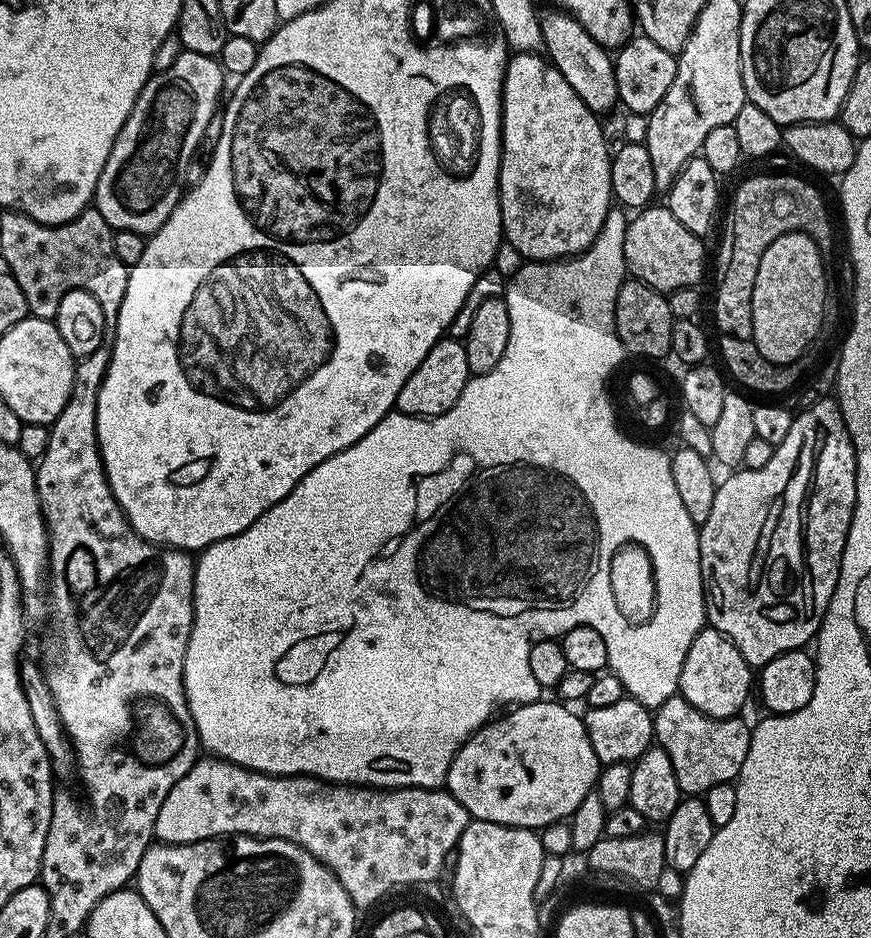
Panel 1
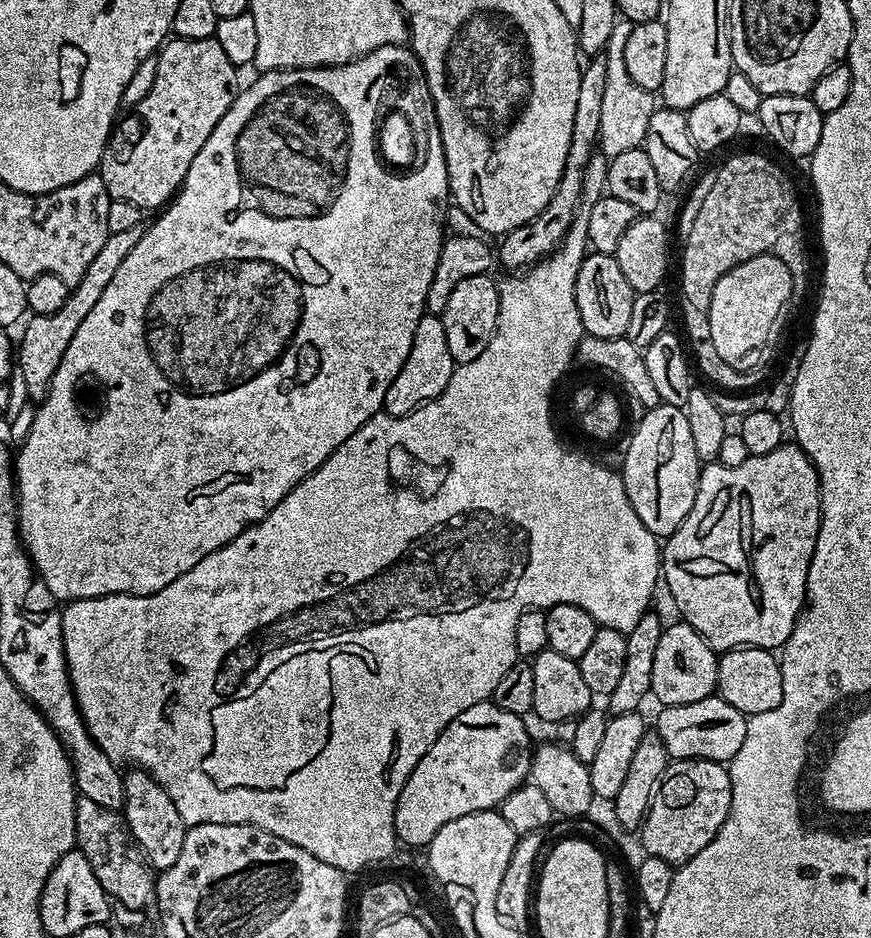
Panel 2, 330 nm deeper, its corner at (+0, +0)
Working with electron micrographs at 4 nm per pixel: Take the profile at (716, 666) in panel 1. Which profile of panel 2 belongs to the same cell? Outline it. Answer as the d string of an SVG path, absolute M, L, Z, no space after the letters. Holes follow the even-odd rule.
M683 622L669 623L662 638L658 638L658 650L654 653L654 678L651 695L657 696L661 705L698 702L716 692L716 662L718 653L708 645L698 630Z

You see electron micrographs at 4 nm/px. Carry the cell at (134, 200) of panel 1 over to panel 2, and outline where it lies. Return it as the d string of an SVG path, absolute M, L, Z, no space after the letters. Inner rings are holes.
M172 38L159 49L157 55L157 76L149 92L135 107L115 121L108 144L100 156L98 174L106 182L106 190L113 200L134 202L134 206L145 210L160 210L175 197L190 170L190 162L202 150L206 138L218 126L222 114L230 110L241 90L242 81L237 65L226 58L222 46L213 38L210 40L181 40Z

